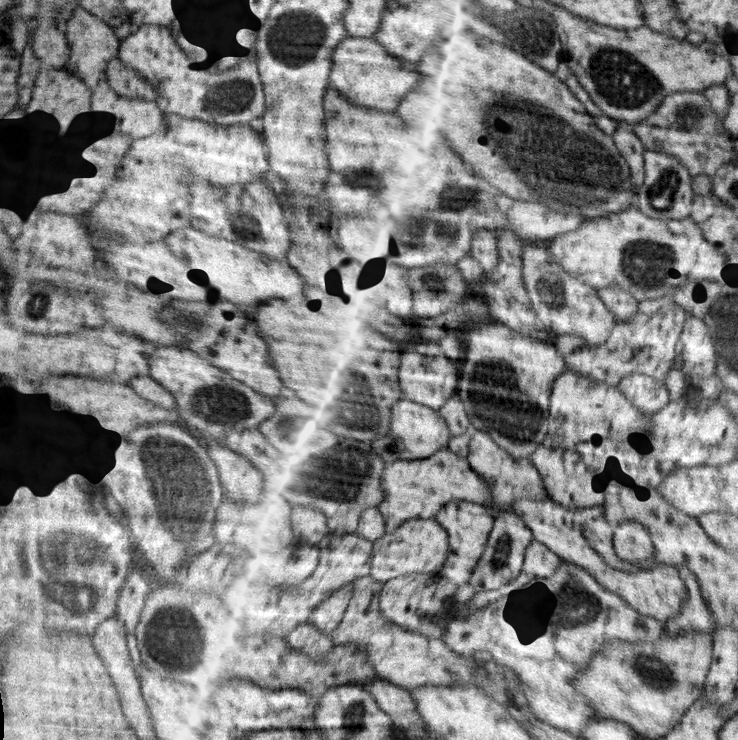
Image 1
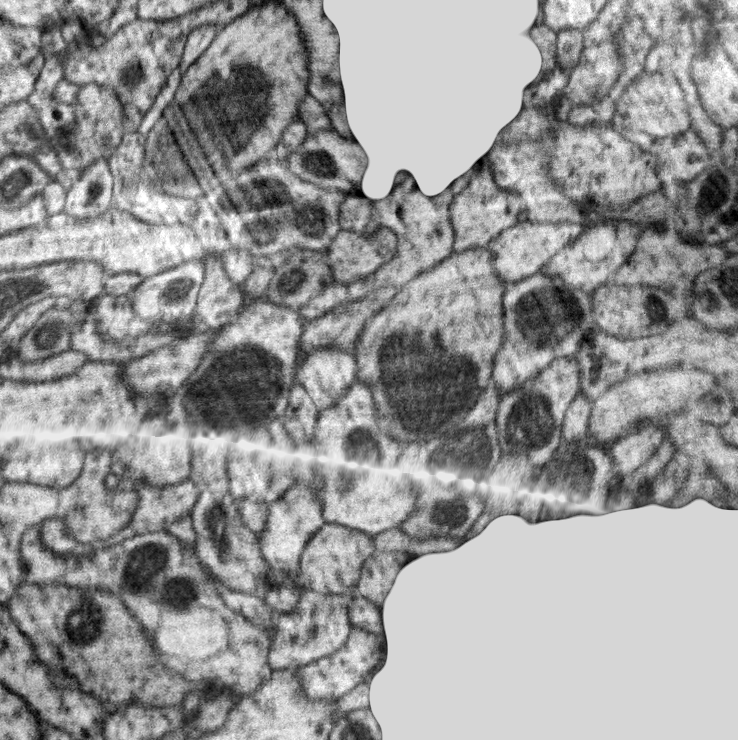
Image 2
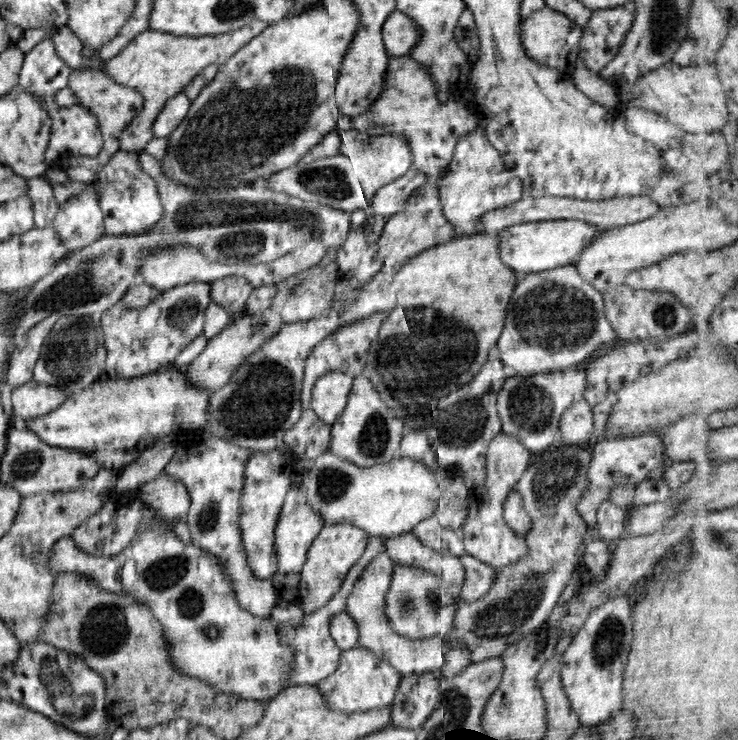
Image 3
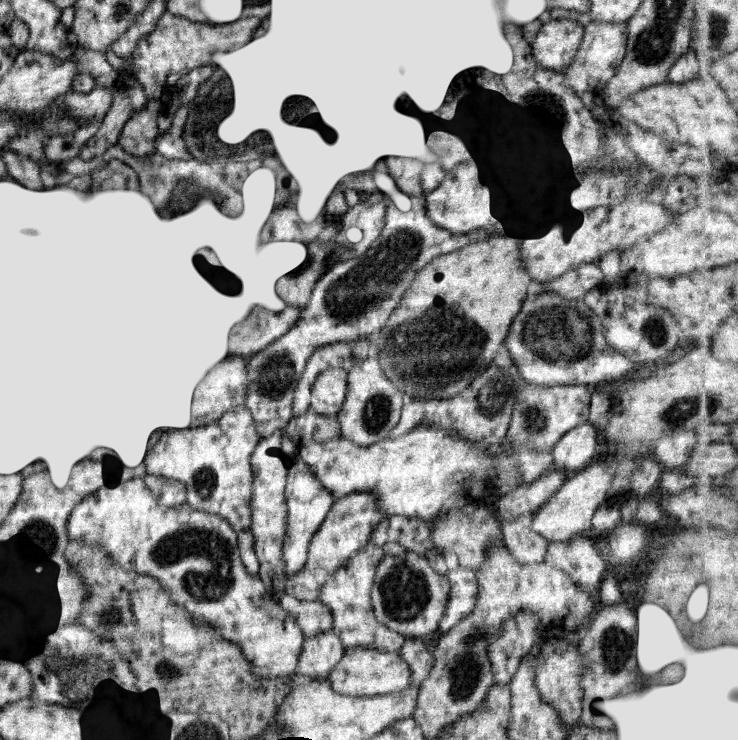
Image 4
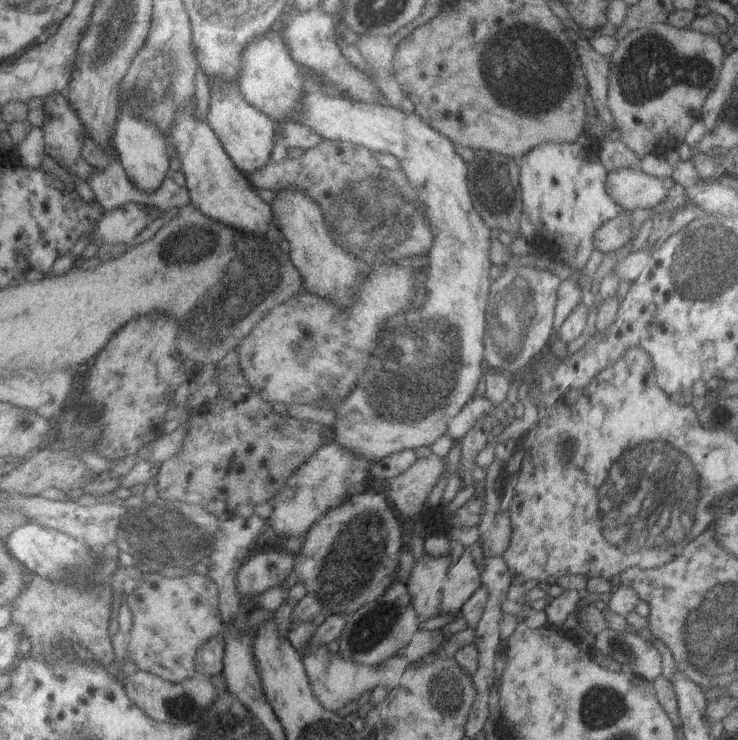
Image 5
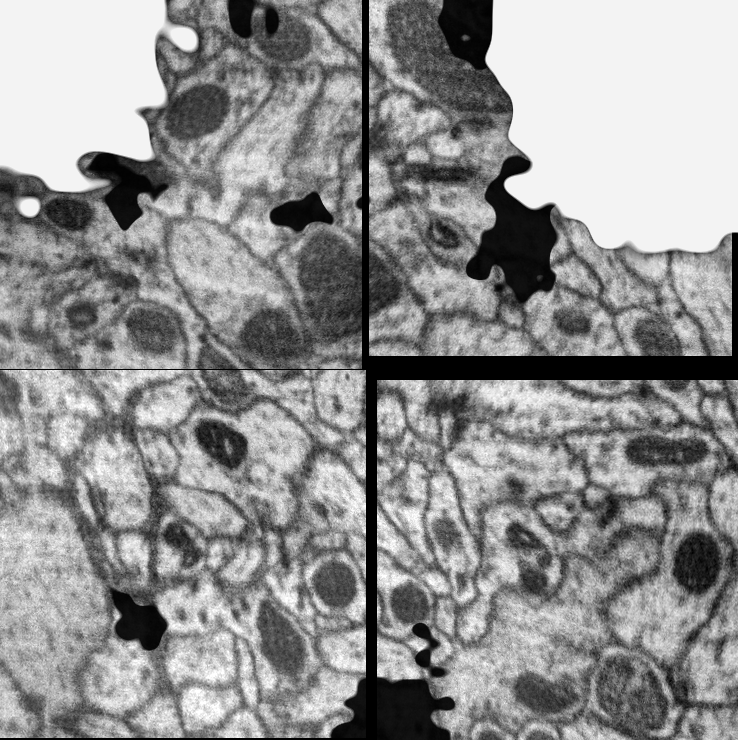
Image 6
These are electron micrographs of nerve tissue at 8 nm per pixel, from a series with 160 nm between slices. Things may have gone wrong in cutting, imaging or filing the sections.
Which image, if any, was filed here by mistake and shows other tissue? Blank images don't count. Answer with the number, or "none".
5

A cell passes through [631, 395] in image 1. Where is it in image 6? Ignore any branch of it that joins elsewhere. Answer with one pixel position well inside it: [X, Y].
[717, 409]

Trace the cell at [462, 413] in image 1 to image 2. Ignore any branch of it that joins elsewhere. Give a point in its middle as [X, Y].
[301, 413]

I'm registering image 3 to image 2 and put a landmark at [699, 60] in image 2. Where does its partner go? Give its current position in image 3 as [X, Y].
[734, 52]

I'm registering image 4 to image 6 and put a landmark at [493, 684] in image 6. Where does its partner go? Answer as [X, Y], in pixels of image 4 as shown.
[256, 696]

